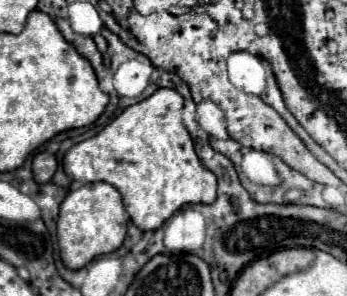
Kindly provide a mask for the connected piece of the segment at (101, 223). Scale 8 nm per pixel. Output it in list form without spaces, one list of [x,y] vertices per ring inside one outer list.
[[[88,183],[72,189],[58,215],[58,247],[60,257],[68,269],[82,269],[94,257],[116,251],[126,237],[128,215],[122,205],[120,193],[110,183]]]

